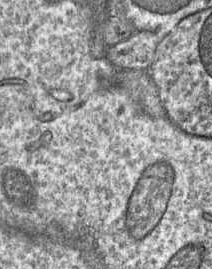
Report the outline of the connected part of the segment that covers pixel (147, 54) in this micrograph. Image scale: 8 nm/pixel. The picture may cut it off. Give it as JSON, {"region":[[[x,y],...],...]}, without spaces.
{"region":[[[138,31],[108,47],[106,57],[118,69],[148,70],[160,41],[154,32]]]}

